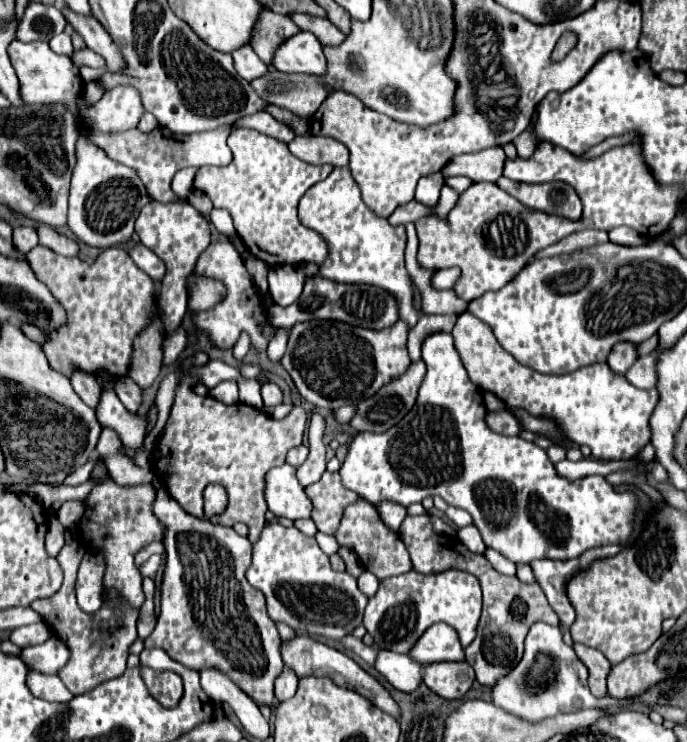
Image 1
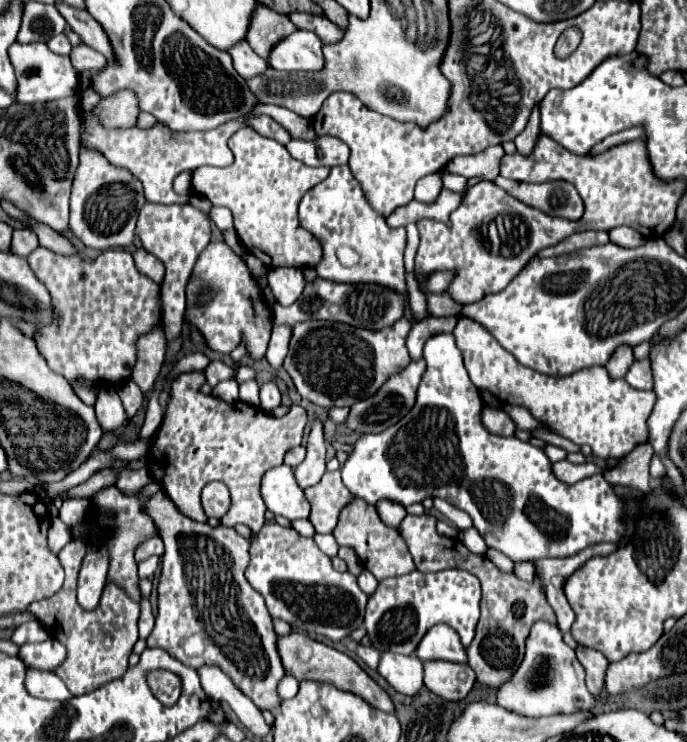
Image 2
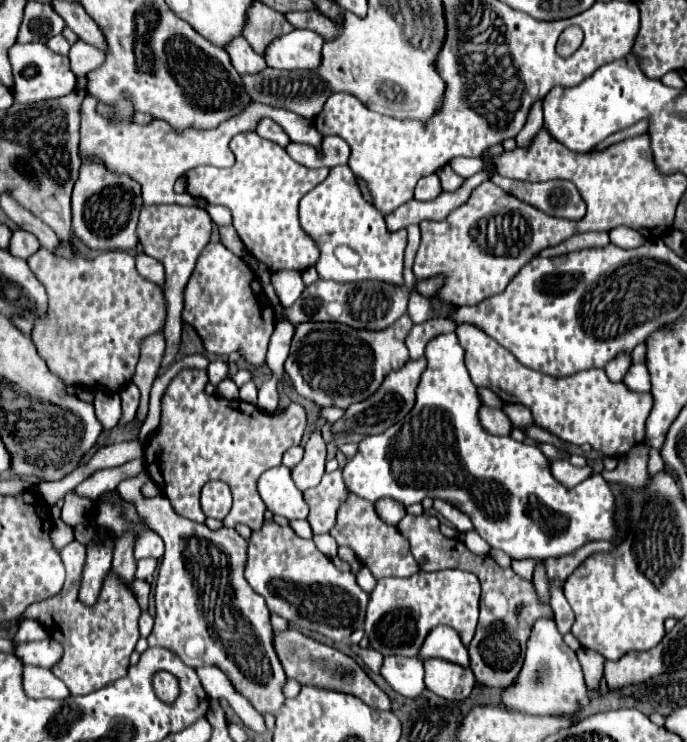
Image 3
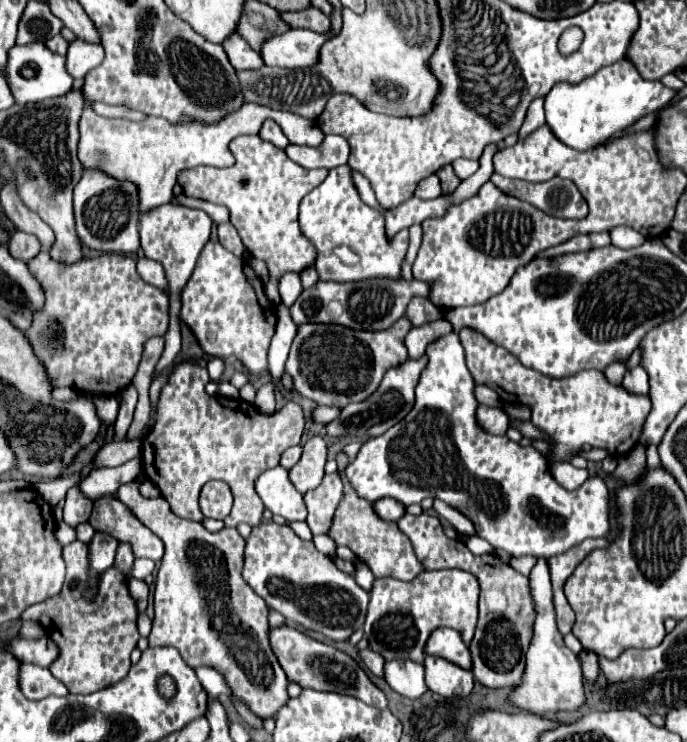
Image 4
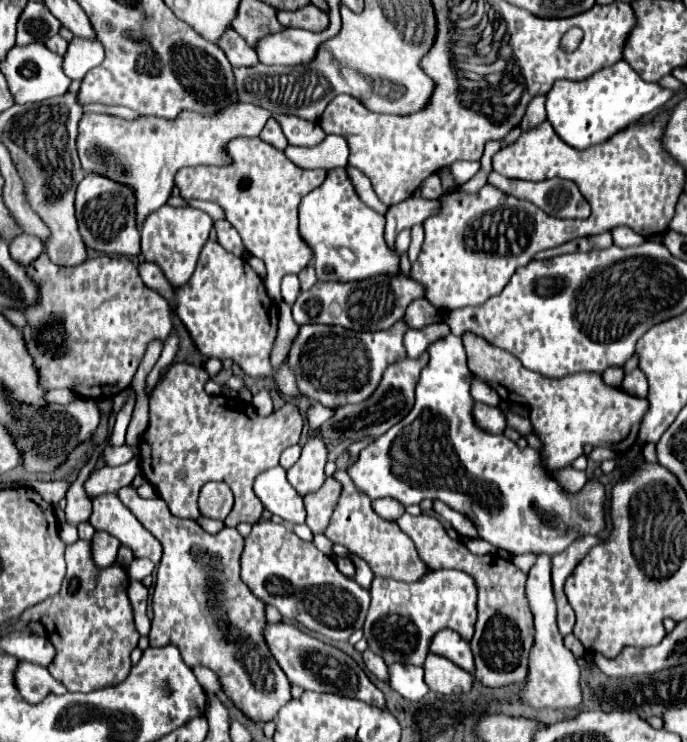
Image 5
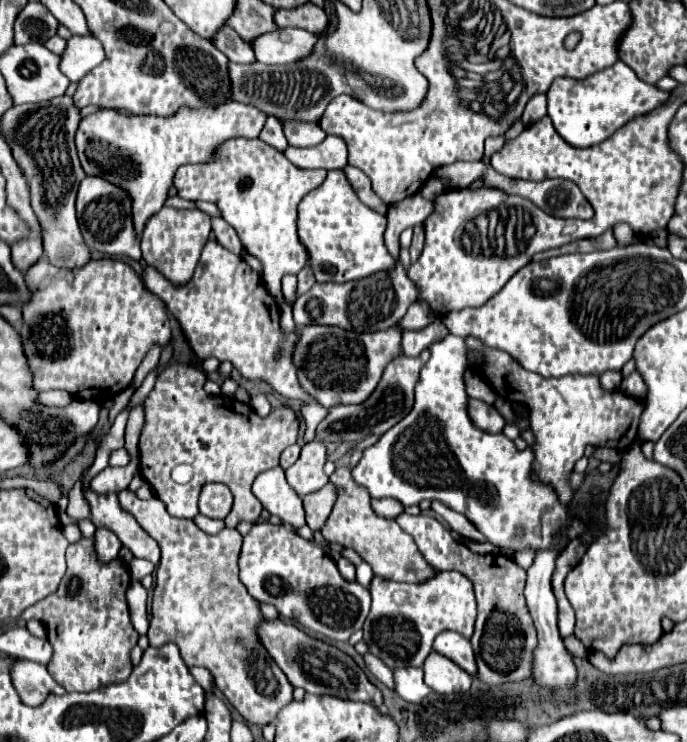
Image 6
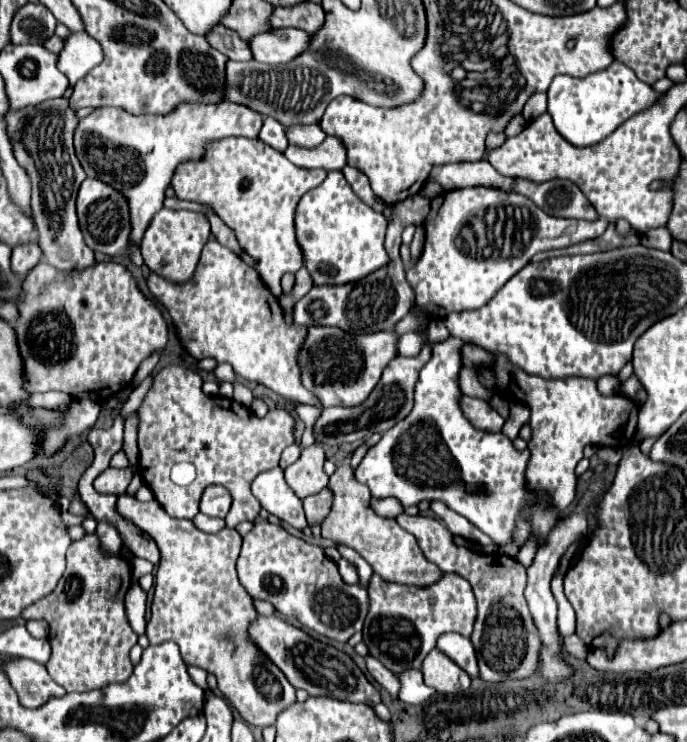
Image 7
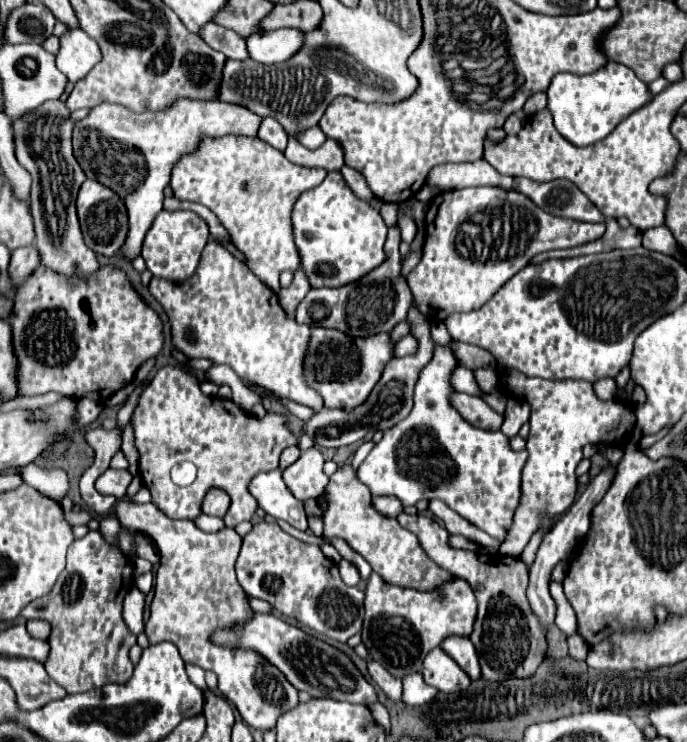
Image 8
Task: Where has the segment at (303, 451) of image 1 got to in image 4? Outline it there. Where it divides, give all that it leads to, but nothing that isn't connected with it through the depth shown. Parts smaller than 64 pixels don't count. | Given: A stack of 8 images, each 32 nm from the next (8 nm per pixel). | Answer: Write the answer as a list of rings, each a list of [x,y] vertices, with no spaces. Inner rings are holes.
[[[292,446],[292,448],[284,450],[280,464],[282,464],[286,470],[290,470],[290,468],[300,460],[300,454],[302,454],[302,446]]]

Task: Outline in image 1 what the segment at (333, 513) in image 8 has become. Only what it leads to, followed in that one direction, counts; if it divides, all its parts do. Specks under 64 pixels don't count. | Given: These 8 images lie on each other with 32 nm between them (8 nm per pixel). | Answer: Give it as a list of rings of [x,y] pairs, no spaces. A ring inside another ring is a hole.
[[[358,500],[356,504],[350,504],[344,510],[340,526],[336,530],[336,540],[338,540],[340,546],[352,548],[358,554],[360,562],[366,566],[366,570],[370,570],[378,580],[398,576],[398,574],[404,574],[404,572],[412,570],[410,554],[408,554],[404,542],[400,540],[398,532],[384,526],[384,522],[378,516],[376,506],[368,504],[366,500]]]

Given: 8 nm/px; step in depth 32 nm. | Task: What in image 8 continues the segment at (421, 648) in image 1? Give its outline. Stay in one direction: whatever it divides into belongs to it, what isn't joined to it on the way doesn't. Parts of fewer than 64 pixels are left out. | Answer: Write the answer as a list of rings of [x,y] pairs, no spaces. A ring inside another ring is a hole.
[[[448,638],[444,640],[444,644],[440,644],[442,650],[452,656],[458,666],[462,670],[466,670],[466,674],[472,678],[472,680],[480,680],[482,678],[482,672],[480,672],[480,662],[478,662],[478,654],[476,654],[476,648],[470,644],[468,638]]]

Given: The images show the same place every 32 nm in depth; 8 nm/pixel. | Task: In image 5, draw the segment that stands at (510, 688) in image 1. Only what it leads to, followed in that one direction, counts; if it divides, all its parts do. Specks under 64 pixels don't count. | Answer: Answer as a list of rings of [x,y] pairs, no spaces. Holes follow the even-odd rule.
[[[538,554],[536,564],[528,572],[526,582],[526,596],[528,604],[534,616],[534,628],[536,628],[536,644],[530,652],[530,672],[526,686],[522,690],[522,700],[528,702],[532,708],[576,708],[582,702],[580,694],[580,668],[576,664],[574,654],[564,646],[562,634],[556,626],[556,600],[552,594],[550,584],[550,572],[552,572],[552,556]]]

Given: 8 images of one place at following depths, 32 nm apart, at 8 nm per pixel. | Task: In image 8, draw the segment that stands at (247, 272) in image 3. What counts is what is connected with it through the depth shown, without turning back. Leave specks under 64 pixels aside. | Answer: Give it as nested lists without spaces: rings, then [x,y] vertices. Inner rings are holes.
[[[210,240],[206,244],[190,280],[176,284],[164,278],[152,278],[148,290],[162,304],[170,322],[172,344],[182,354],[186,354],[188,358],[206,358],[214,364],[228,364],[244,382],[268,388],[282,398],[312,408],[314,412],[320,412],[324,408],[322,396],[314,388],[310,388],[304,378],[304,356],[310,342],[310,326],[296,324],[296,320],[288,316],[278,304],[278,296],[268,286],[260,284],[260,280],[256,280],[256,276],[252,276],[252,272],[248,272],[242,262],[216,240]]]

